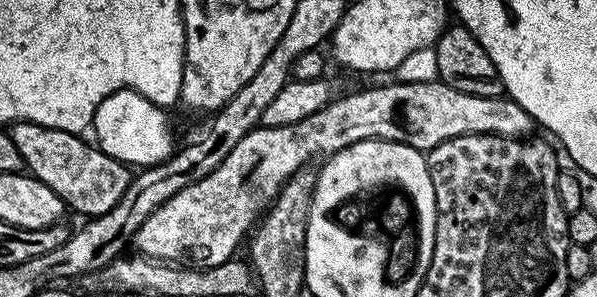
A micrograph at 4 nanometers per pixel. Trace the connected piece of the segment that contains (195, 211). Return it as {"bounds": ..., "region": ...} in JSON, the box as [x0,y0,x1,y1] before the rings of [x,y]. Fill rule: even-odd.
{"bounds":[132,80,535,268],"region":[[[432,80],[431,82],[392,82],[393,84],[381,84],[378,88],[361,88],[358,92],[353,92],[350,96],[341,96],[330,99],[325,107],[320,108],[315,114],[311,114],[311,118],[303,118],[299,122],[295,122],[291,126],[283,126],[282,128],[262,128],[260,126],[248,132],[239,142],[239,146],[235,146],[235,150],[231,150],[231,154],[227,154],[227,158],[223,158],[223,162],[215,170],[211,170],[211,174],[207,174],[207,178],[203,178],[199,182],[195,182],[191,186],[187,186],[183,190],[179,190],[179,194],[175,194],[175,198],[171,198],[167,202],[163,202],[163,206],[159,206],[159,210],[155,210],[151,214],[151,218],[147,218],[147,222],[143,222],[143,226],[135,235],[133,235],[132,243],[137,244],[136,251],[143,256],[150,256],[152,260],[167,260],[170,264],[179,264],[186,268],[210,268],[211,266],[219,266],[219,262],[227,262],[234,259],[237,247],[250,235],[251,229],[258,223],[259,217],[266,211],[267,202],[272,202],[277,197],[277,191],[281,189],[287,182],[287,178],[291,178],[291,174],[295,174],[299,169],[306,167],[316,156],[320,158],[328,158],[333,156],[339,150],[343,150],[347,146],[355,146],[355,142],[363,142],[364,140],[390,140],[391,142],[399,142],[406,144],[412,148],[418,148],[423,153],[429,153],[432,148],[439,146],[439,142],[447,142],[447,138],[459,138],[463,134],[495,134],[496,136],[506,136],[507,138],[529,138],[534,135],[535,122],[531,118],[531,114],[527,114],[527,110],[523,110],[523,106],[519,106],[519,102],[509,99],[508,95],[492,96],[491,98],[483,98],[475,94],[463,94],[463,90],[455,90],[451,86],[447,86],[442,80]]]}

